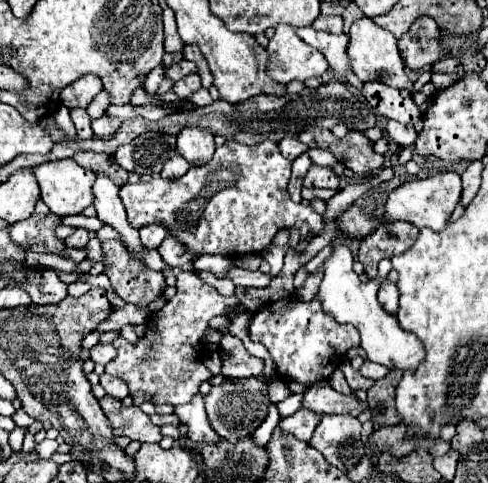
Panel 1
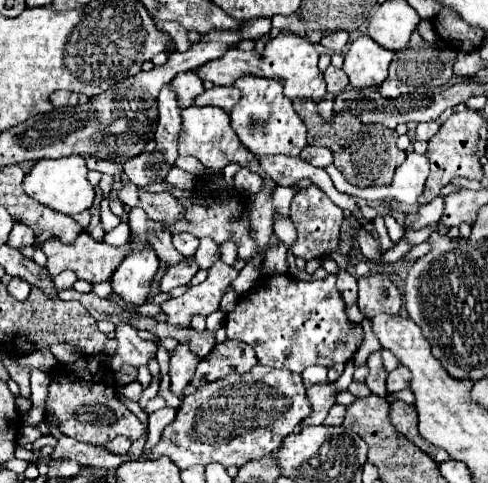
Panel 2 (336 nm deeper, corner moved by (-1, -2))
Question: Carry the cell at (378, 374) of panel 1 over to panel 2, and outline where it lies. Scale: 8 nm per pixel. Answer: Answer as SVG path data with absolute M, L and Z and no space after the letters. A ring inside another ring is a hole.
M398 367L396 371L392 371L386 379L386 385L388 385L388 393L394 393L394 391L402 391L402 389L408 389L410 385L410 371L406 367Z

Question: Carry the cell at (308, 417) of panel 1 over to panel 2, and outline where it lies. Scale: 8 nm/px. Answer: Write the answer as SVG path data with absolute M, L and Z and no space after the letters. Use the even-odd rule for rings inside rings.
M334 405L334 407L330 409L324 425L342 425L344 415L346 415L346 405Z

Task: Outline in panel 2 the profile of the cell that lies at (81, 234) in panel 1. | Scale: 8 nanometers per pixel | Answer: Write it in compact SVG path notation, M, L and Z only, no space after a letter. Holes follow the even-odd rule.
M66 271L66 273L60 273L60 275L54 279L54 285L56 285L58 291L62 291L62 289L70 289L70 287L74 285L76 279L78 279L78 277L76 277L72 271Z

